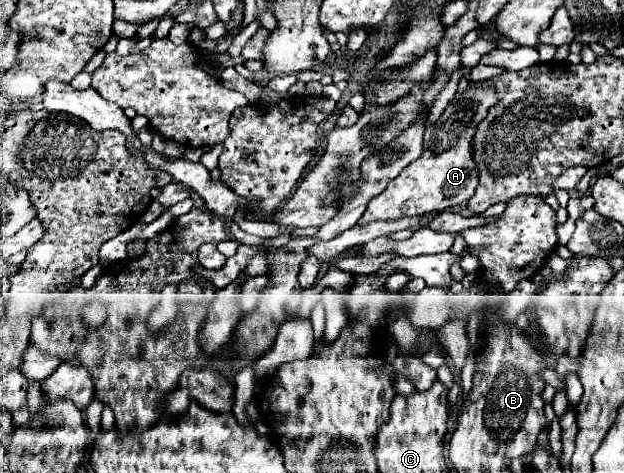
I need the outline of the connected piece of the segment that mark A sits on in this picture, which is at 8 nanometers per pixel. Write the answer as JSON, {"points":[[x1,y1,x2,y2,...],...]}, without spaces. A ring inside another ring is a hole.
{"points":[[470,82,464,90,458,90,456,100,452,100,438,122,424,132,422,156,408,164,408,168,404,168,404,172,400,172,400,176,396,176,380,196,372,198,364,216,358,220,358,226,422,216,426,212,444,212,452,206,464,206,478,184,476,162,470,154,472,136,476,124,488,114,488,108,492,104,496,104,496,94,490,88,474,88]]}

